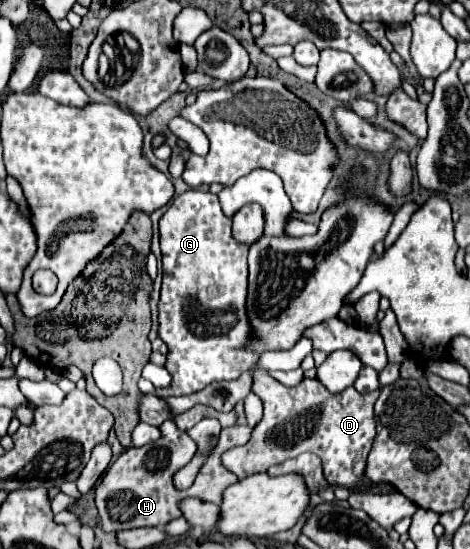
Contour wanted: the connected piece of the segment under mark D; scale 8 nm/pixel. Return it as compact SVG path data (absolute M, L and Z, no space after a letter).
M257 369L253 375L253 393L257 393L263 401L263 419L253 427L247 445L231 449L223 455L223 465L239 479L245 479L257 471L267 471L271 465L279 465L301 453L315 453L321 457L327 483L349 489L349 505L365 511L381 527L391 529L393 523L403 517L411 517L417 511L415 503L395 489L389 493L361 491L377 485L365 475L365 465L375 439L373 405L379 397L379 389L359 393L355 387L347 387L347 391L331 395L317 379L303 379L299 385L287 387L269 377L265 369Z

